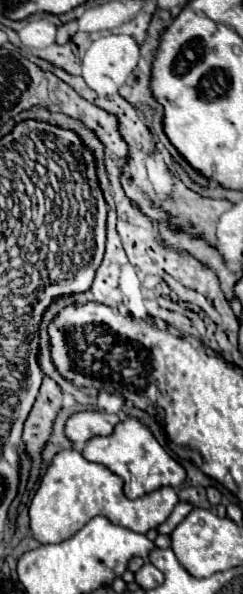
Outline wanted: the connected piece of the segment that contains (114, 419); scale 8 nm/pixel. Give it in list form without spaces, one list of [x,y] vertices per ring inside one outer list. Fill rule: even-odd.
[[[78,411],[68,417],[64,433],[72,443],[86,443],[94,435],[112,433],[118,421],[120,421],[118,415],[110,415],[104,411]]]

